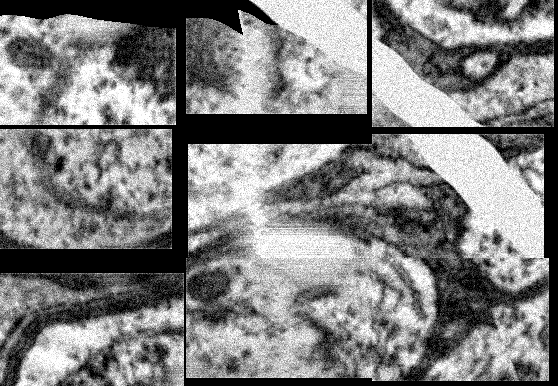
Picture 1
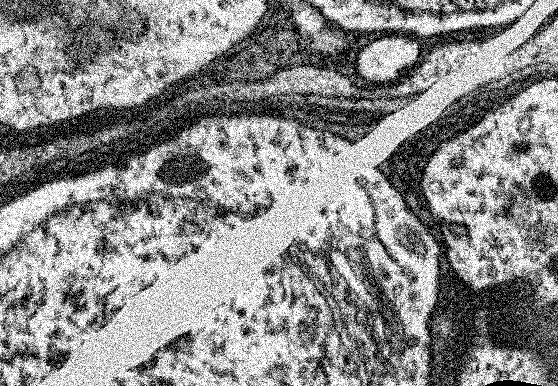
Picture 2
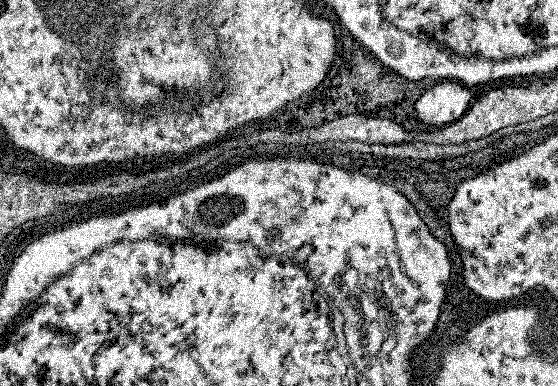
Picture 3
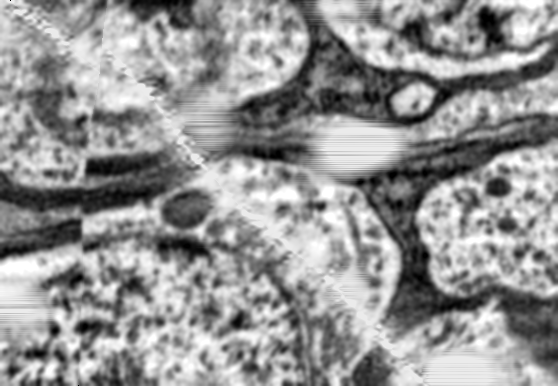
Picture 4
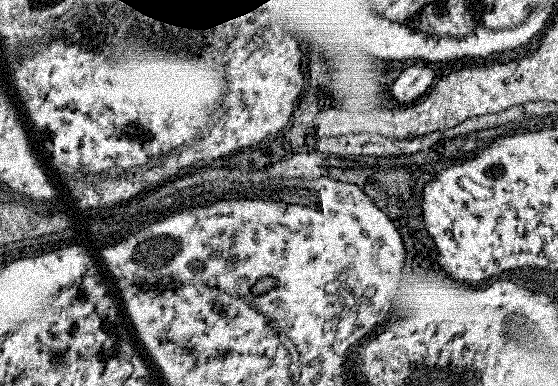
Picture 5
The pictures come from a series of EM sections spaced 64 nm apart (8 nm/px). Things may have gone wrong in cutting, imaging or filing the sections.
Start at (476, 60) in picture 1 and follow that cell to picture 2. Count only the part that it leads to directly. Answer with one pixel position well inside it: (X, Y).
(388, 59)

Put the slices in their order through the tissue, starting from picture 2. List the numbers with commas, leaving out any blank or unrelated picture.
2, 3, 4, 5, 1

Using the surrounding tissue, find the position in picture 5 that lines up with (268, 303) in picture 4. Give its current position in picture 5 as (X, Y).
(255, 334)

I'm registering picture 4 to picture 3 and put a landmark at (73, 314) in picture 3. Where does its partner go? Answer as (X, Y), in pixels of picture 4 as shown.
(38, 334)

